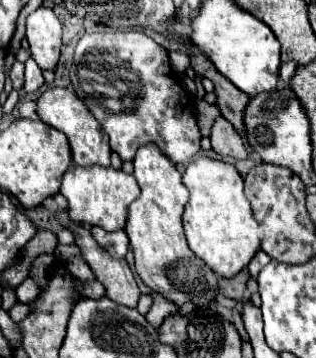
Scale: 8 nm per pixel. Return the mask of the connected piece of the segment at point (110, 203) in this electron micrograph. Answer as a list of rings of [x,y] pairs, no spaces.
[[[71,165],[69,171],[63,175],[61,195],[69,201],[69,217],[73,223],[89,223],[99,225],[105,231],[117,231],[125,227],[129,203],[133,203],[139,197],[139,187],[133,175],[127,175],[113,167],[105,169],[99,165],[93,167]]]

